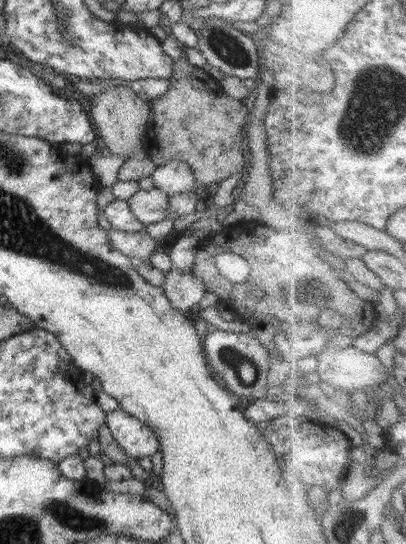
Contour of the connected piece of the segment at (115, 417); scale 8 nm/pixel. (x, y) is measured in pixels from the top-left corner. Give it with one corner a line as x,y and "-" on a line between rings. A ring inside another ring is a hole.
123,409
106,413
106,424
117,444
135,459
152,456
160,450
155,431

